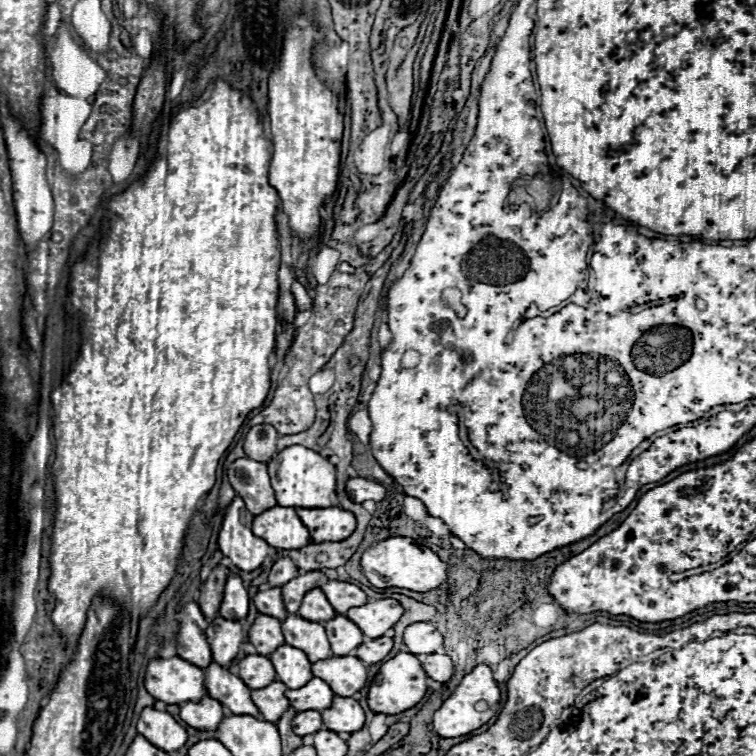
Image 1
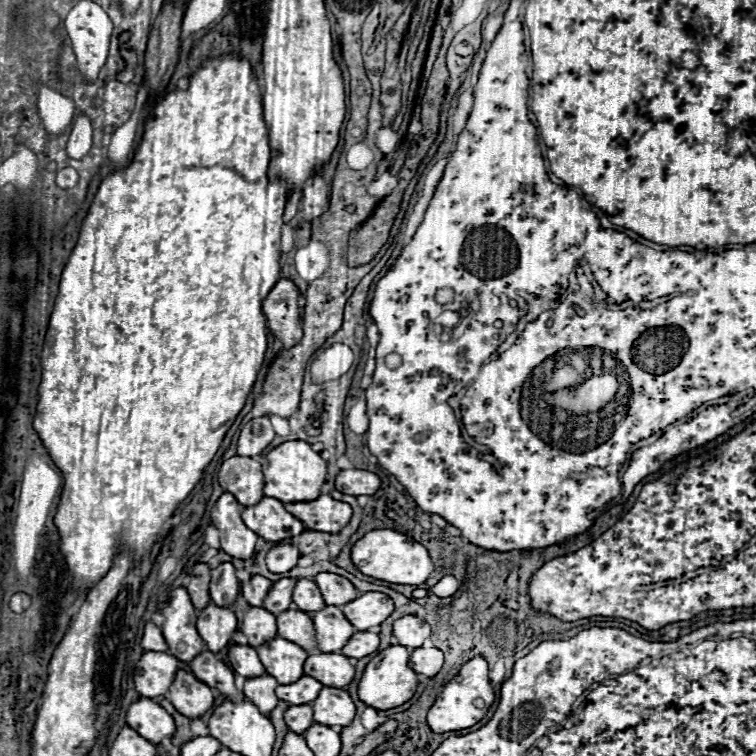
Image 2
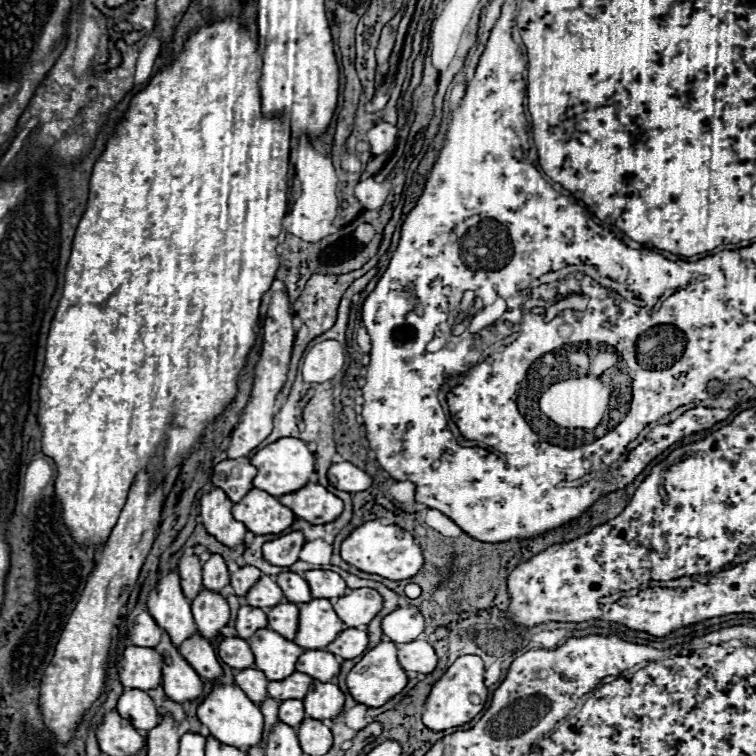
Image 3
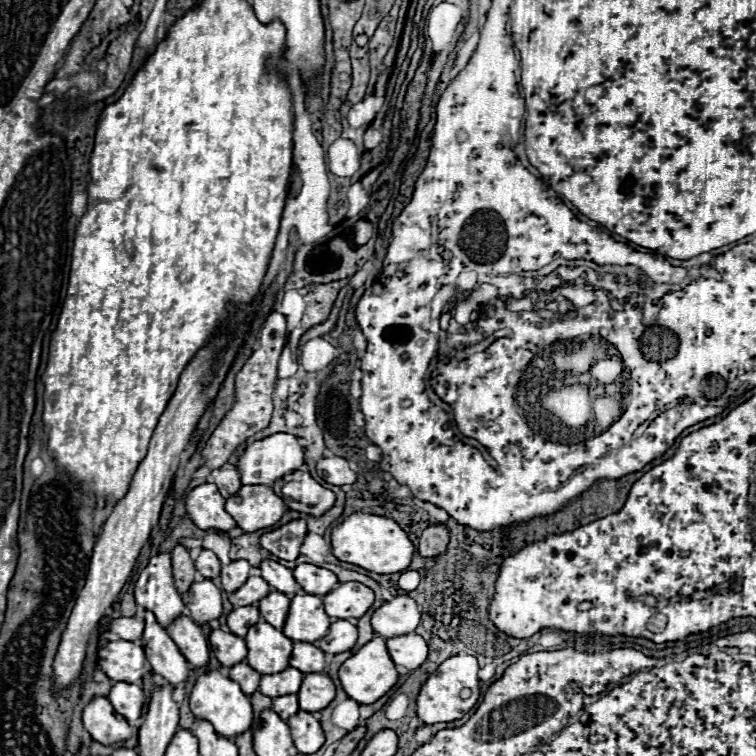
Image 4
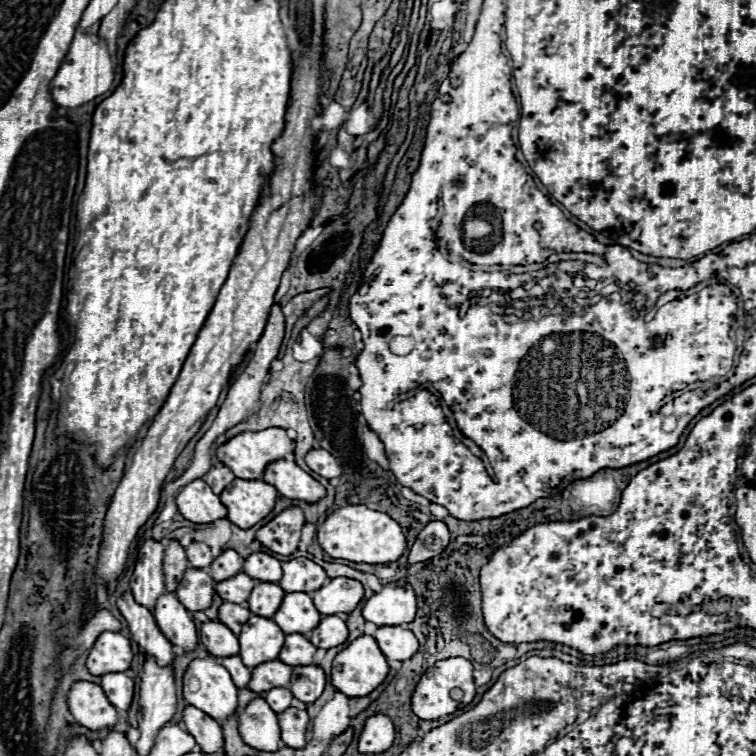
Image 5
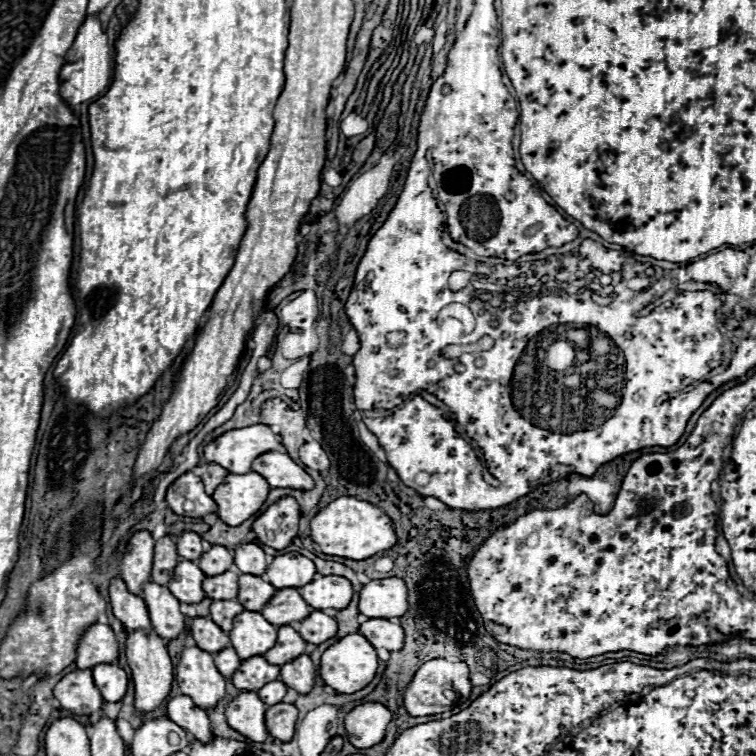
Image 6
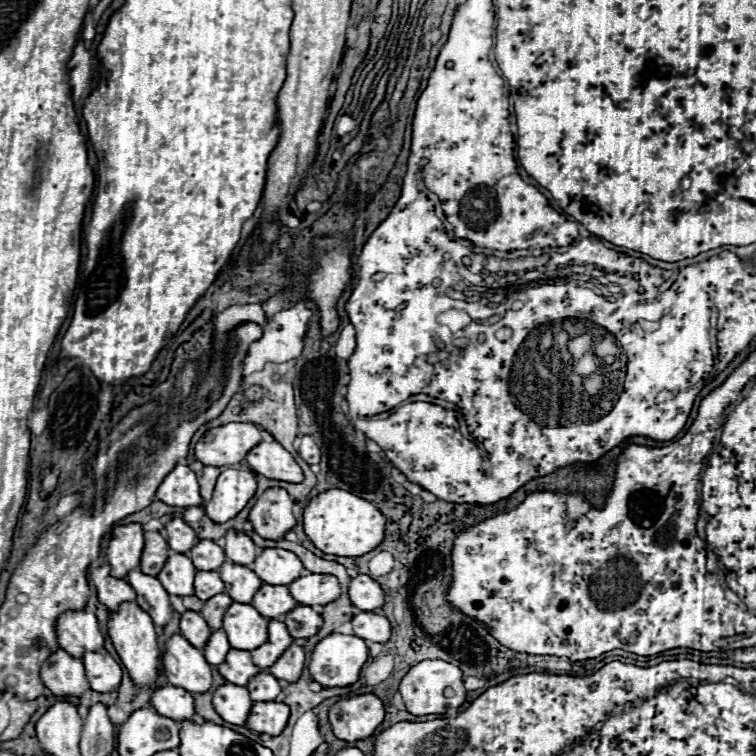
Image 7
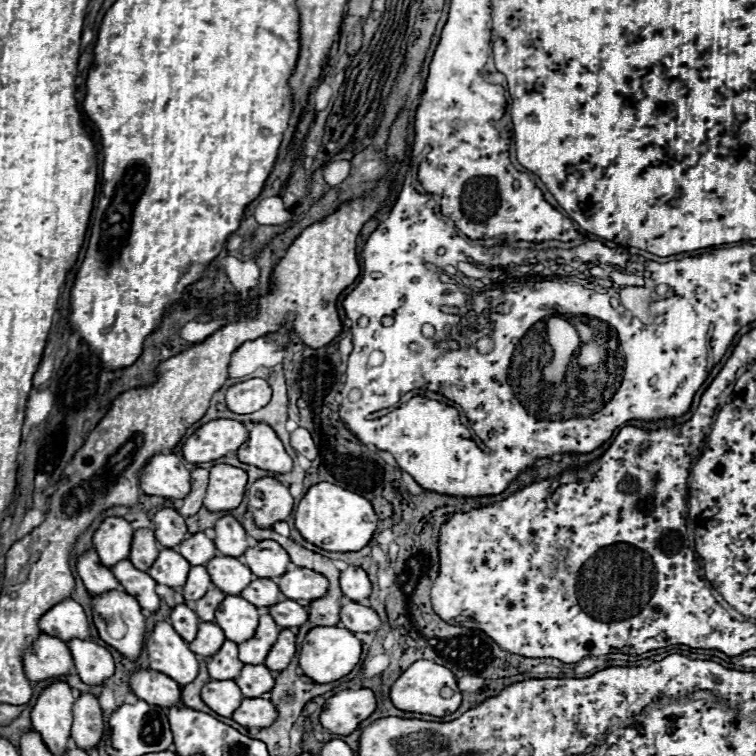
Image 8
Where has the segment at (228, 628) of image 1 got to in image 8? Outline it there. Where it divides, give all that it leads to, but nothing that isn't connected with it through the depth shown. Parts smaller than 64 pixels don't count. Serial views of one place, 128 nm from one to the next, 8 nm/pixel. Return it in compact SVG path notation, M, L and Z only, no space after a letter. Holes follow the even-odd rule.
M162 548L154 566L148 570L148 574L158 584L164 584L170 588L184 586L188 572L190 572L190 562L172 548Z

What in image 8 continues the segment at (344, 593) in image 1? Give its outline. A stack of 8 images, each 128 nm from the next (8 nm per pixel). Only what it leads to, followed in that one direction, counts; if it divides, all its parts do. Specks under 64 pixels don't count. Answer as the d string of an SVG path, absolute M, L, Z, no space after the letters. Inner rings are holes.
M262 540L256 548L248 548L240 560L258 578L280 578L290 566L288 552L274 540Z

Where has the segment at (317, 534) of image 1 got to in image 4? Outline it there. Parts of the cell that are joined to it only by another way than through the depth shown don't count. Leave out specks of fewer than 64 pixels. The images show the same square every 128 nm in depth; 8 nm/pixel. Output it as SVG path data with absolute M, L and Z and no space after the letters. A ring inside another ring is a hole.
M302 470L280 478L272 488L290 510L304 512L314 518L324 516L336 502L332 490L320 486L308 472Z

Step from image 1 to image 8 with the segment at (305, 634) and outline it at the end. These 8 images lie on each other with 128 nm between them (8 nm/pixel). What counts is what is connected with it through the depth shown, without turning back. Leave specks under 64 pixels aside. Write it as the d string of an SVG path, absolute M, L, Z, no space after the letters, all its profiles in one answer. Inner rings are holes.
M216 556L206 564L206 568L214 586L228 596L240 596L240 592L252 582L250 568L244 566L238 558Z

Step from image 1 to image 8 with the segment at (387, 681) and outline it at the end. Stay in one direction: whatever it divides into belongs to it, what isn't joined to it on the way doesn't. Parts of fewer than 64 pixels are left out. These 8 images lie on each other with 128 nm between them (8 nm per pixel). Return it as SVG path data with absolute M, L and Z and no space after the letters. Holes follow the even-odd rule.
M320 626L308 632L306 642L300 650L298 664L308 678L312 678L318 684L328 684L348 676L360 662L360 654L362 654L362 642L350 630L338 626Z

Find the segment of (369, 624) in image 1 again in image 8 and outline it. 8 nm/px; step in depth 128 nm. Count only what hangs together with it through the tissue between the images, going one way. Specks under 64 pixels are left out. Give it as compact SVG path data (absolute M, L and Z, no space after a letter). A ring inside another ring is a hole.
M290 568L284 576L276 578L280 592L290 600L318 600L328 592L328 580L308 568Z

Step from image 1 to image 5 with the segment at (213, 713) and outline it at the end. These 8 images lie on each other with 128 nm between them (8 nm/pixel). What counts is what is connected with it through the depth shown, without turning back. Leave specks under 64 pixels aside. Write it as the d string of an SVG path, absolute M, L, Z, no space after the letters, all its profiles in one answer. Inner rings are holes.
M130 592L118 598L118 610L126 618L132 632L132 640L140 646L140 650L152 656L158 666L172 666L176 658L172 642L168 642L168 638L160 632L154 614L148 608L136 604Z

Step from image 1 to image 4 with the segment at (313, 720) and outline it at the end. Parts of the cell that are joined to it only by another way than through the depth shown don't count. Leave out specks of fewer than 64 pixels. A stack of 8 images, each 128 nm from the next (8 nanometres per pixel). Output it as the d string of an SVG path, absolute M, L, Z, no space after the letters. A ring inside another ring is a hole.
M286 694L286 696L278 696L272 700L272 710L282 718L288 720L290 716L294 716L300 708L298 708L298 696L296 694Z

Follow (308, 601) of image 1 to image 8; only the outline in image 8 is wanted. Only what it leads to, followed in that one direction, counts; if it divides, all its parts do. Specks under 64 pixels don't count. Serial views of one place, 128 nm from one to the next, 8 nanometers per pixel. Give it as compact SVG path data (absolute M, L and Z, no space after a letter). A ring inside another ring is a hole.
M224 516L216 522L216 548L222 556L232 556L232 558L240 558L248 548L250 548L250 538L244 532L244 528L240 526L240 522L232 516Z

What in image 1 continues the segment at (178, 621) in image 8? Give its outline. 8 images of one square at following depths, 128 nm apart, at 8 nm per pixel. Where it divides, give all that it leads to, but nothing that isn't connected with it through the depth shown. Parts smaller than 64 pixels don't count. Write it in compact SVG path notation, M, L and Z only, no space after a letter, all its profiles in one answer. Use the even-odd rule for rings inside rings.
M248 654L244 660L240 660L238 668L240 668L240 678L252 690L266 688L268 684L276 680L276 670L270 658L260 656L260 654Z

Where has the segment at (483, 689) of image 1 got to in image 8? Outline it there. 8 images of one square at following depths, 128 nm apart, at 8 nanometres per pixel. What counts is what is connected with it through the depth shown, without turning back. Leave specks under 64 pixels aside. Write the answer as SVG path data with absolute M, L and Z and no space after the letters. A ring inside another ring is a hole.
M418 660L414 662L392 686L390 690L390 698L392 698L392 704L398 708L398 710L404 710L404 712L420 712L420 714L432 714L432 716L448 716L452 714L460 702L462 702L462 692L458 690L458 684L456 684L456 676L444 668L442 664L436 664L432 660ZM448 686L454 690L454 696L452 698L442 698L440 696L440 690Z

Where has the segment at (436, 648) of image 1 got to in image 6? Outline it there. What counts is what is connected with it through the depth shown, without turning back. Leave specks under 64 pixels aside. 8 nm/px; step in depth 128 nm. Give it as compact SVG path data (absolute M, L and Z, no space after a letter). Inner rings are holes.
M386 578L364 584L358 608L368 618L402 618L408 612L406 582L402 578Z

